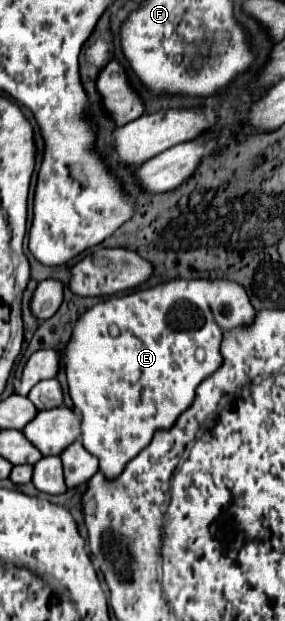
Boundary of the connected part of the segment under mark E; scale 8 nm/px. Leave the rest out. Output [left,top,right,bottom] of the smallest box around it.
[65,278,257,478]

